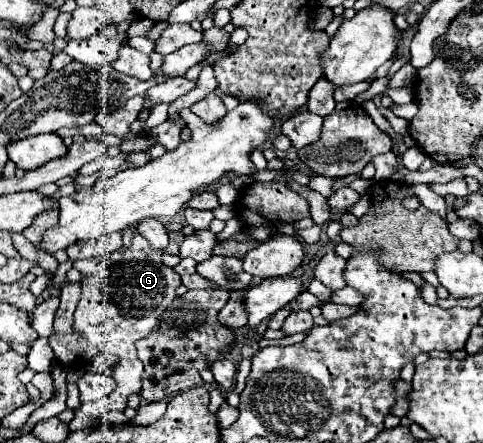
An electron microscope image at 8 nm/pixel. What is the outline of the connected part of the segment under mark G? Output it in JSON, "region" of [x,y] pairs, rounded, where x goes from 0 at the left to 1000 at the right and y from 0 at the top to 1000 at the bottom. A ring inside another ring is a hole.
{"region":[[[275,528],[271,555],[246,560],[222,591],[159,587],[151,600],[176,619],[176,632],[168,637],[151,749],[135,758],[110,754],[101,763],[114,808],[151,826],[184,822],[205,795],[234,795],[251,808],[242,822],[246,858],[271,889],[288,889],[296,822],[284,808],[280,772],[329,740],[333,709],[362,677],[362,655],[375,646],[375,623],[337,596],[333,569],[317,564],[292,528]],[[164,758],[168,772],[151,772]]]}

